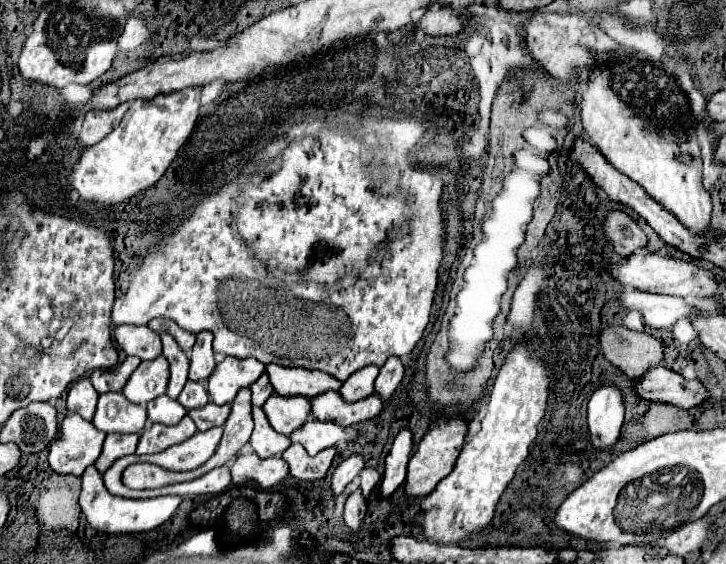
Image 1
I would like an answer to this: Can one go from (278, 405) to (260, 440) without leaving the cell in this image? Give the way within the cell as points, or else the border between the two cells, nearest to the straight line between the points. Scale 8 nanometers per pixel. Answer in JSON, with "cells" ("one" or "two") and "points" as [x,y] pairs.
{"cells":"two","points":[[262,407],[273,430],[289,437]]}

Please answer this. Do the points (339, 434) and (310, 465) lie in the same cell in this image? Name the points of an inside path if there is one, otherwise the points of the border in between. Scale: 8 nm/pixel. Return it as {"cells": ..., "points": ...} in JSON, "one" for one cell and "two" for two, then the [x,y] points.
{"cells":"two","points":[[291,444],[301,444],[311,456],[316,456],[327,448],[337,447]]}

